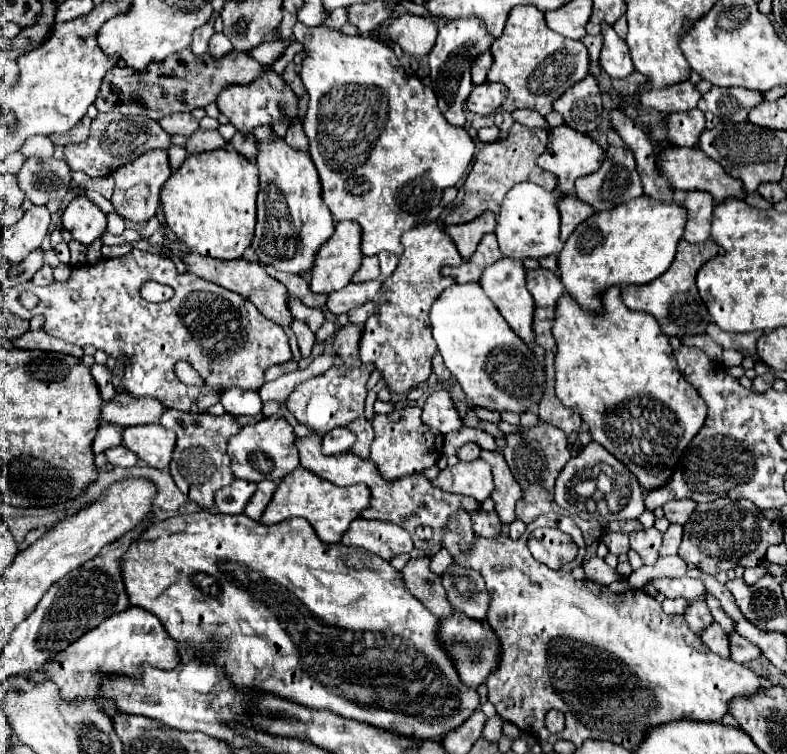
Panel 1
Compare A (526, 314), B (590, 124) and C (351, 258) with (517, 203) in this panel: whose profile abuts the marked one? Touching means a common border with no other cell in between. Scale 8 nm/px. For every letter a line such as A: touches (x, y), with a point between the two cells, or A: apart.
A: touches (512, 258)
B: apart
C: apart

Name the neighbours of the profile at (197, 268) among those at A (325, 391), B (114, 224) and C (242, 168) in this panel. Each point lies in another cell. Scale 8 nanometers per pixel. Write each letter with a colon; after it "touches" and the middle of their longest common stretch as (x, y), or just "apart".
A: apart
B: apart
C: touches (214, 256)

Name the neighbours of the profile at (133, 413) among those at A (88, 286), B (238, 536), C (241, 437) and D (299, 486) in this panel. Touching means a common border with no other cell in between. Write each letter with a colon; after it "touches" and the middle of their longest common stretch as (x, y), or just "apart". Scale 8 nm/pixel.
A: touches (147, 397)
B: apart
C: apart
D: apart

